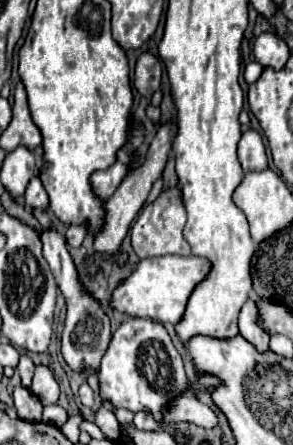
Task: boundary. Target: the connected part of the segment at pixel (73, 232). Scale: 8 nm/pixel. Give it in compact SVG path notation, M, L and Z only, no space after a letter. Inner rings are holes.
M81 224L81 226L69 226L67 232L65 232L65 240L69 246L81 246L83 240L87 236L87 224Z

